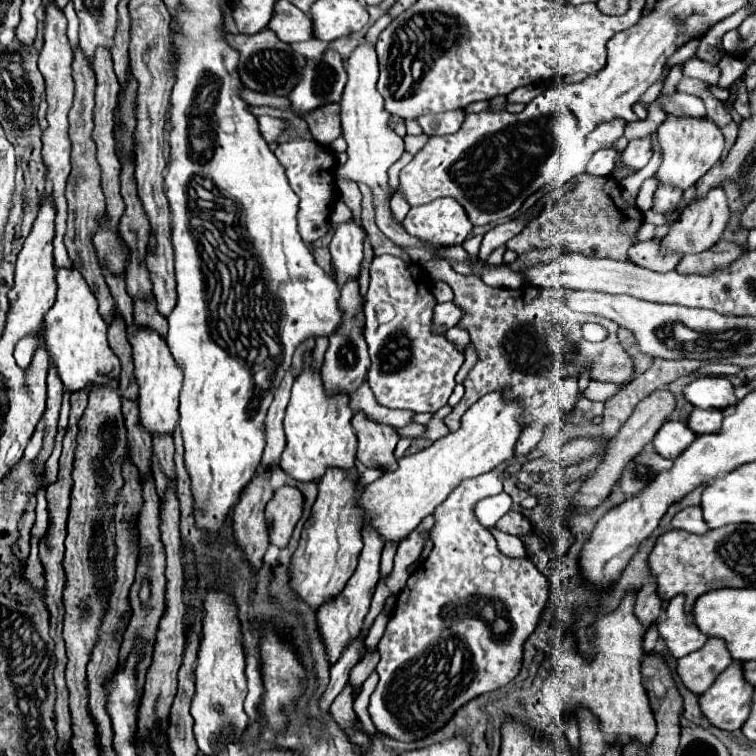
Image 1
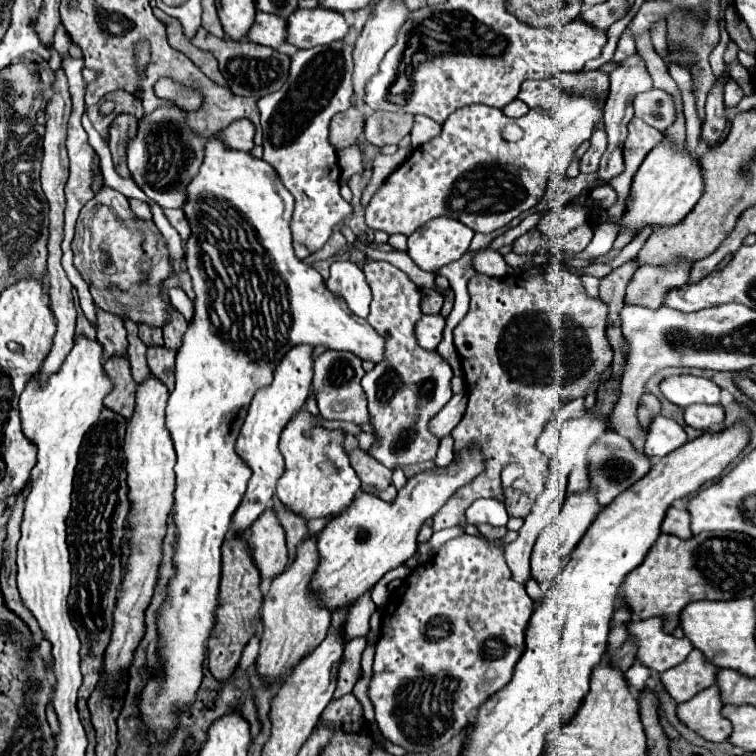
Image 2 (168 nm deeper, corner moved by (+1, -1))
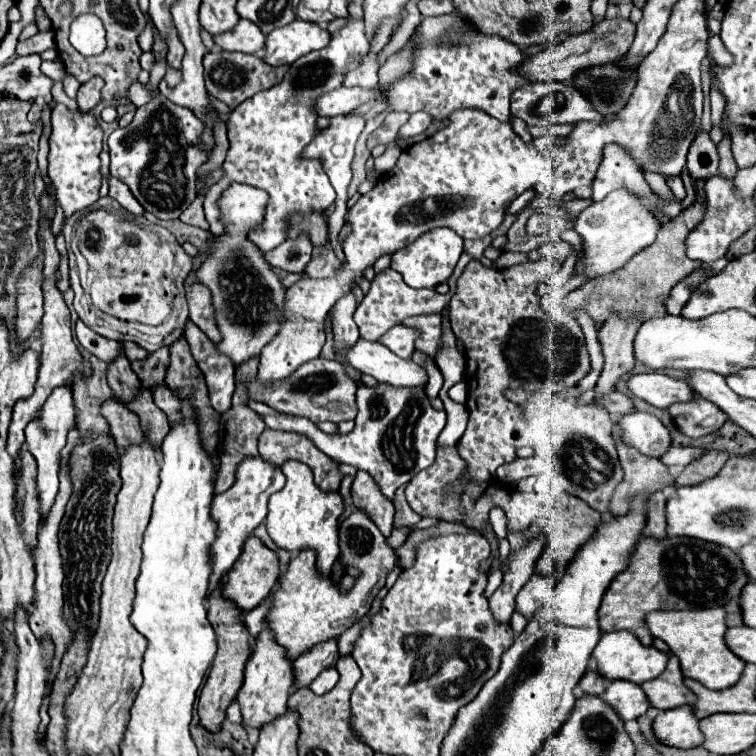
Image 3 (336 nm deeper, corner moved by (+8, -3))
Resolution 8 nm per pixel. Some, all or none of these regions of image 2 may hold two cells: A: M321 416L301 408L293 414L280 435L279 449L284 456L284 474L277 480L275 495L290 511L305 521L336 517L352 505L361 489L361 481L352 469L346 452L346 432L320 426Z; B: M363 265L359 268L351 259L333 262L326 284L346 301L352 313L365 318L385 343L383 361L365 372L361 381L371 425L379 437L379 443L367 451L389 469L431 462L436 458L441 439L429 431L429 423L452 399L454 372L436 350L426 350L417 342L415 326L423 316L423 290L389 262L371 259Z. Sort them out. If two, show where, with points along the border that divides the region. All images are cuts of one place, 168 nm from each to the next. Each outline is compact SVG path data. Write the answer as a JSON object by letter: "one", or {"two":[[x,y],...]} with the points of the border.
{"A":"one","B":{"two":[[363,268],[365,282],[370,289],[370,302],[366,318]]}}

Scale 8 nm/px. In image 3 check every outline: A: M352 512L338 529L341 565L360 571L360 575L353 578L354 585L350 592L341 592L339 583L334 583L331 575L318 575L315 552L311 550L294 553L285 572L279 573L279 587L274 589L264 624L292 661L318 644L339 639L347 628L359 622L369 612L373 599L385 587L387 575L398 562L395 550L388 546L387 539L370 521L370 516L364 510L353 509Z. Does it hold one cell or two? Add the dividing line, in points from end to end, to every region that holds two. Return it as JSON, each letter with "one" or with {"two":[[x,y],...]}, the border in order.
{"A":"one"}

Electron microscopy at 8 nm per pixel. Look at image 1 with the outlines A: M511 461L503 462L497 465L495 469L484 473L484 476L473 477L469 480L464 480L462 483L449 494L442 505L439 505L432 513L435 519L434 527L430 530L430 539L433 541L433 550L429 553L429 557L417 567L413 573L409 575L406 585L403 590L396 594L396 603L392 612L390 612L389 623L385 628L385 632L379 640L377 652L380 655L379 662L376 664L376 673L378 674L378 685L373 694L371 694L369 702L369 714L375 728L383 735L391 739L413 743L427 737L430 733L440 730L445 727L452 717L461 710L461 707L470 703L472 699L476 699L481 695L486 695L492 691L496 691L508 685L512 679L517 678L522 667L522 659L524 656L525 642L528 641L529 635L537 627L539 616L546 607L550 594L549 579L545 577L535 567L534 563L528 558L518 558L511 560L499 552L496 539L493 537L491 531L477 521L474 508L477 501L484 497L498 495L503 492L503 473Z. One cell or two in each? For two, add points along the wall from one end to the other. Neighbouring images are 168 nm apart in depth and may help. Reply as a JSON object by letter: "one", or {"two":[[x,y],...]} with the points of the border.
{"A":"one"}

